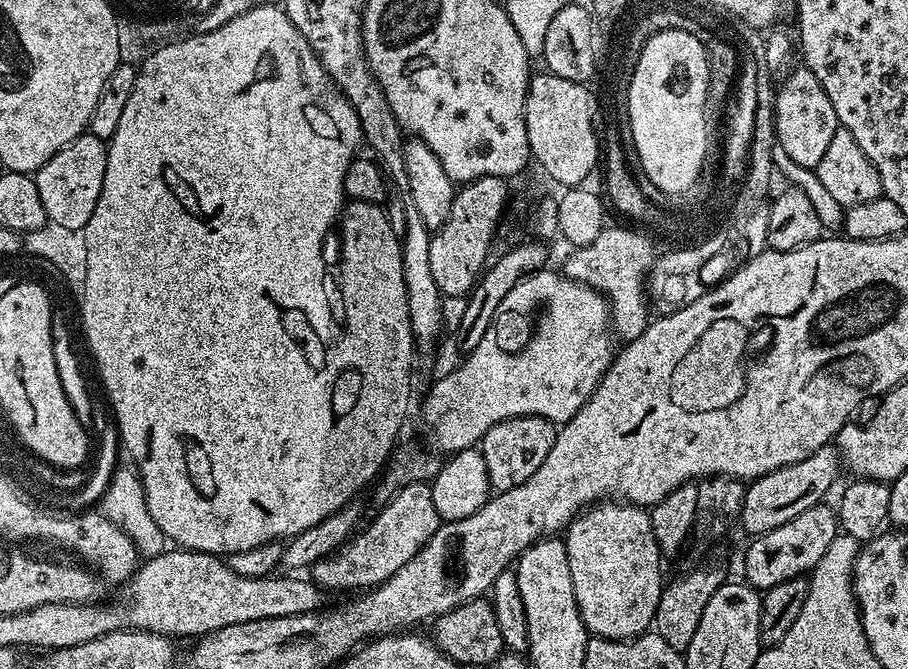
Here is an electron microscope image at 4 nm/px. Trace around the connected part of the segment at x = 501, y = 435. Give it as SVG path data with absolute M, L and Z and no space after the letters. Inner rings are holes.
M511 416L508 420L499 420L482 441L489 485L496 492L505 492L526 482L526 478L542 466L546 454L550 454L557 431L557 425L542 416Z

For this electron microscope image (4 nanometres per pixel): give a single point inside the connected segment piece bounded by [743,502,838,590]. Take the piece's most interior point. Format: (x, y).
(790, 551)

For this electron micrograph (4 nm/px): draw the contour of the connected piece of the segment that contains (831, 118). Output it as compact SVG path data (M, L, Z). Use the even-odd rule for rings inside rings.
M797 66L775 89L775 131L776 144L802 168L815 169L822 160L830 138L836 133L838 121L834 114L834 106L830 106L830 98L826 98L826 90L814 78L811 70Z

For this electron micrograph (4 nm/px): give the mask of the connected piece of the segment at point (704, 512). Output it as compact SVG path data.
M707 477L697 483L698 502L695 506L695 520L692 523L690 550L684 570L661 591L658 610L653 620L653 631L656 631L664 642L669 642L674 650L683 653L694 637L696 627L708 600L718 588L727 583L728 546L724 538L726 526L722 522L713 522L714 512L722 502L722 488L725 481L721 477Z

